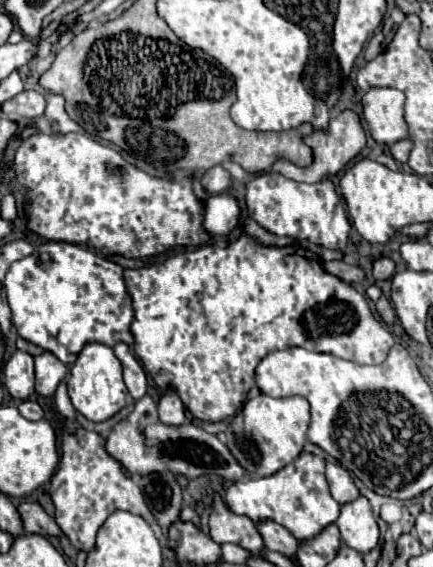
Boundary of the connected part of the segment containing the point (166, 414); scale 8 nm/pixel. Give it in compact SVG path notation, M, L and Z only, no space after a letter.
M166 392L158 402L160 422L168 426L180 426L186 422L186 410L182 400L174 392Z

